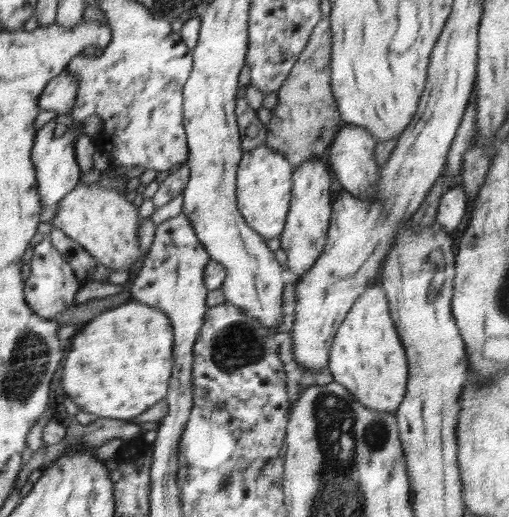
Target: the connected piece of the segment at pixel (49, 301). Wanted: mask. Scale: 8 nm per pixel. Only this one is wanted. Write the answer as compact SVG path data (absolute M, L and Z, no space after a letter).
M45 236L34 246L30 268L31 276L24 280L24 294L26 304L35 315L49 319L74 306L76 293L83 284L77 281L75 272L61 253L53 247L49 236Z

